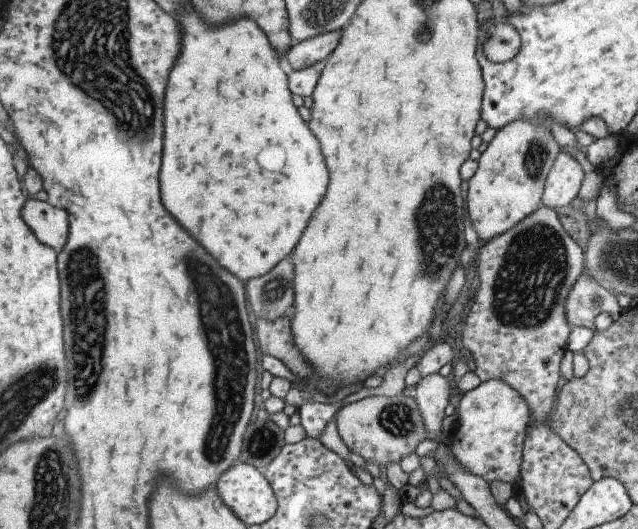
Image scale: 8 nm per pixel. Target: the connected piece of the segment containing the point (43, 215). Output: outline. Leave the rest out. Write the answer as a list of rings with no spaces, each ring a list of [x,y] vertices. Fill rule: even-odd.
[[[30,198],[20,212],[32,234],[54,252],[60,252],[66,240],[66,212],[52,208],[46,201]]]

